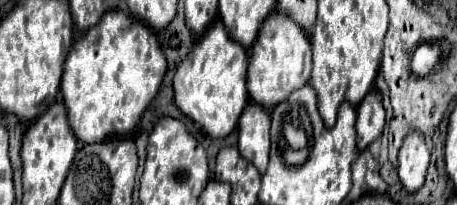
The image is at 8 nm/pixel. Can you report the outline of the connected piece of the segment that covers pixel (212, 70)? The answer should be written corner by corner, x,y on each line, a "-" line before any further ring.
217,21
213,27
207,29
207,33
197,39
191,53
177,67
173,79
175,105
189,119
199,123
209,137
223,139
235,129
239,113
243,113
243,109
249,105
245,75
247,51
237,41
231,41
227,31
223,29
223,23

